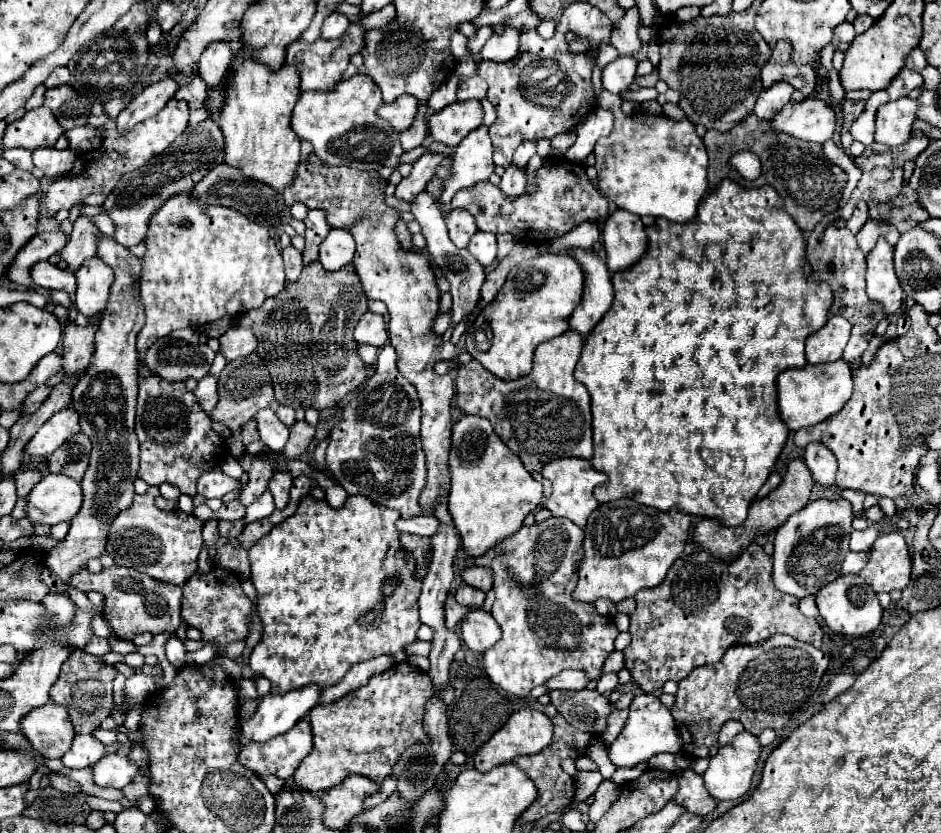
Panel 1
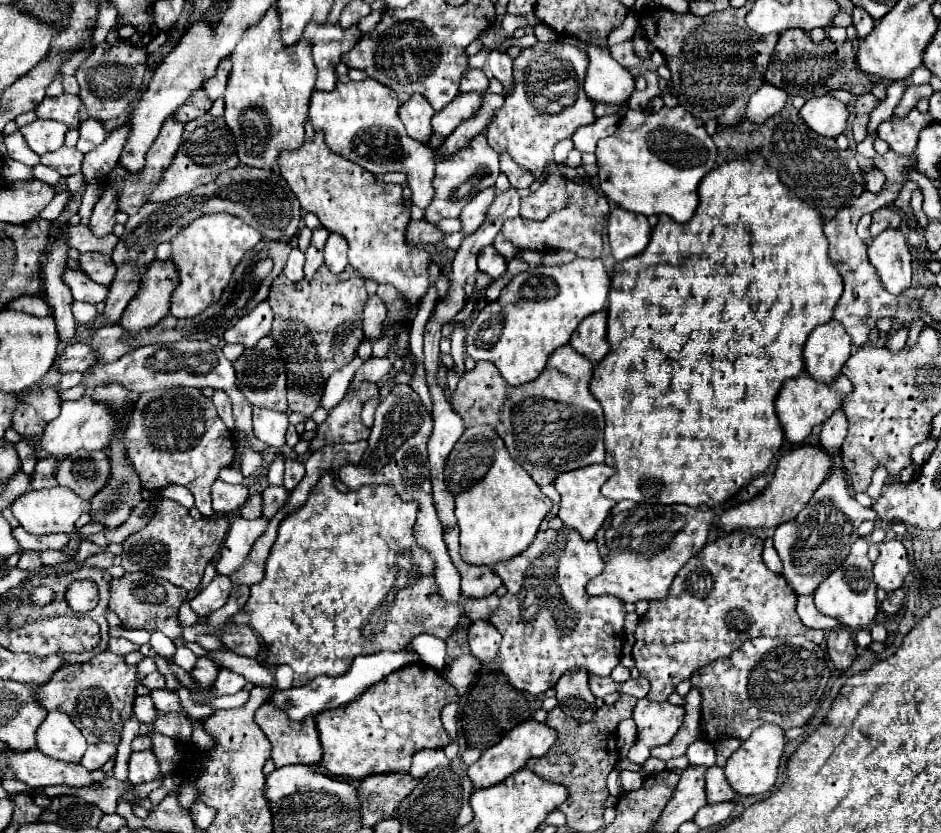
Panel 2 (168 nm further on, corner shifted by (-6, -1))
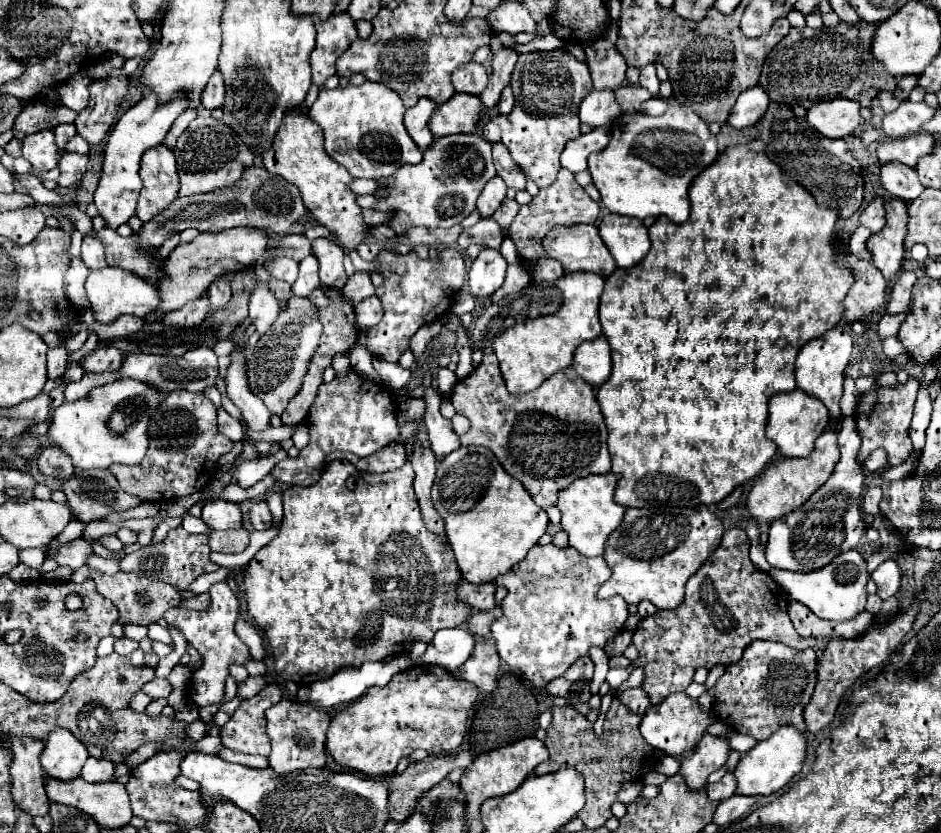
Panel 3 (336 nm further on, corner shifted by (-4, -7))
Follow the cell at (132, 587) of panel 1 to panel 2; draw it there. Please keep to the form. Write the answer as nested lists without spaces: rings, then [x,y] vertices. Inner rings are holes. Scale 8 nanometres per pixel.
[[[125,573],[121,579],[109,581],[109,609],[117,613],[121,619],[121,625],[125,629],[147,629],[147,631],[161,631],[167,637],[181,639],[181,627],[177,619],[177,611],[181,603],[187,597],[187,591],[183,587],[175,587],[173,583],[167,583],[165,579],[155,579],[153,575],[137,575],[137,573]]]

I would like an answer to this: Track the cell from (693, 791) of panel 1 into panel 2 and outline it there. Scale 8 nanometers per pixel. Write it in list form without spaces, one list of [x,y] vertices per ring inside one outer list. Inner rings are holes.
[[[713,765],[707,769],[707,775],[705,775],[705,791],[707,791],[707,803],[709,805],[715,805],[715,803],[725,803],[725,801],[731,801],[735,797],[733,789],[729,787],[725,775],[723,775],[723,769]]]

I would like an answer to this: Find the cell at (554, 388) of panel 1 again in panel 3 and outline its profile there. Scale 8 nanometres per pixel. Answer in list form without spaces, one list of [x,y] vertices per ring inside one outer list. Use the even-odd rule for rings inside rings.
[[[483,349],[481,365],[475,367],[465,379],[457,381],[457,385],[453,387],[451,403],[459,415],[465,415],[471,421],[471,429],[461,437],[461,445],[483,445],[491,449],[499,463],[505,467],[505,471],[525,487],[525,491],[541,509],[555,505],[557,493],[561,489],[567,489],[575,479],[593,473],[603,475],[611,471],[611,459],[607,451],[607,427],[595,399],[595,389],[581,377],[577,377],[571,367],[549,377],[549,381],[545,381],[541,389],[535,389],[533,393],[523,393],[521,397],[513,397],[513,393],[505,389],[505,381],[501,377],[493,349]]]

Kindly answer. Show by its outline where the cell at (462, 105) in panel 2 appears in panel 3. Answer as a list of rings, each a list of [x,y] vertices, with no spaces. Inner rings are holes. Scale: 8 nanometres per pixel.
[[[455,93],[445,105],[439,105],[429,121],[429,127],[435,137],[445,137],[453,133],[475,133],[477,117],[481,117],[481,99],[471,93]]]

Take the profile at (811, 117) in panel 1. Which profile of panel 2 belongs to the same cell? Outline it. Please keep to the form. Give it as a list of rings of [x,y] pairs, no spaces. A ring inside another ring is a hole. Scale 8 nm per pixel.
[[[823,95],[823,97],[809,99],[801,107],[799,115],[807,123],[807,127],[811,127],[811,131],[815,131],[817,135],[837,139],[847,127],[849,111],[841,101]]]

